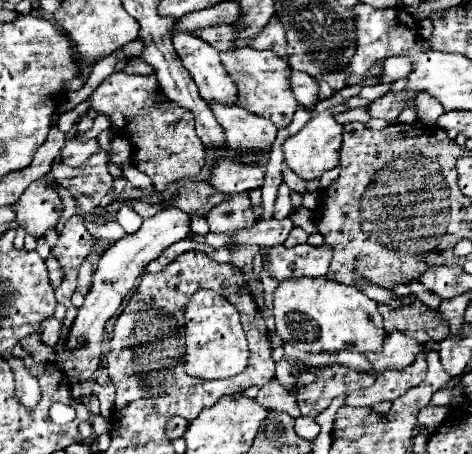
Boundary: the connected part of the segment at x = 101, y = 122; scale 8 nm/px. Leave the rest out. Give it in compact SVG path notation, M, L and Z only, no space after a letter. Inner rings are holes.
M98 114L98 116L94 118L94 126L92 126L92 130L88 130L88 132L86 132L84 140L88 140L88 138L96 138L102 130L110 130L110 128L112 128L110 118L108 118L106 114Z

